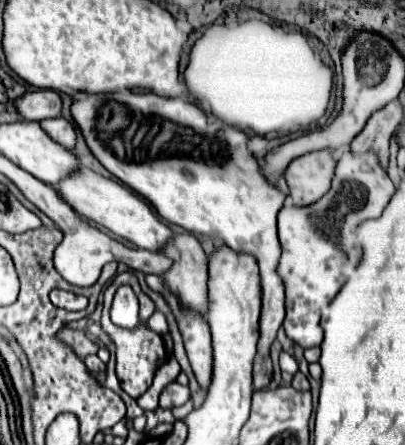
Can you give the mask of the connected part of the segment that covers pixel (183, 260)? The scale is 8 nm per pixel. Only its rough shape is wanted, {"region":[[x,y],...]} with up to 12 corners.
{"region":[[193,234],[163,248],[173,258],[167,288],[207,314],[207,254]]}

